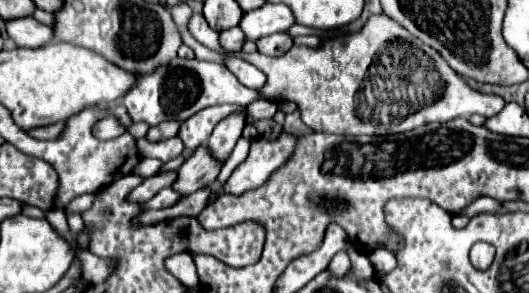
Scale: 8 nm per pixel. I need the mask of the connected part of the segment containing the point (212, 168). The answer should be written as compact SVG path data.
M199 146L181 164L181 168L177 172L179 178L173 188L177 192L181 192L183 196L189 196L203 186L213 184L219 170L221 170L221 162L213 158L213 154L209 152L207 146Z

